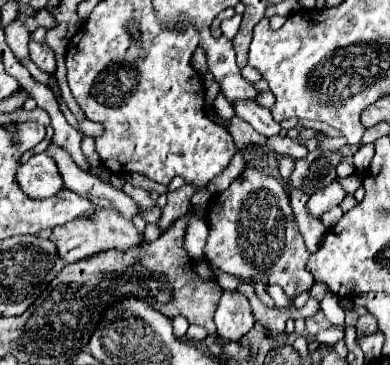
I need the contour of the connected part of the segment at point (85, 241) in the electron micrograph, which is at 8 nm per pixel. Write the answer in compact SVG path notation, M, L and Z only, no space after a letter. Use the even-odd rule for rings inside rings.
M96 208L90 216L80 216L64 226L56 226L52 230L50 240L54 242L58 254L64 262L76 262L76 260L88 258L92 254L98 254L98 252L110 250L110 248L128 250L130 246L136 246L138 242L142 242L142 234L134 228L132 222L126 222L116 210Z

